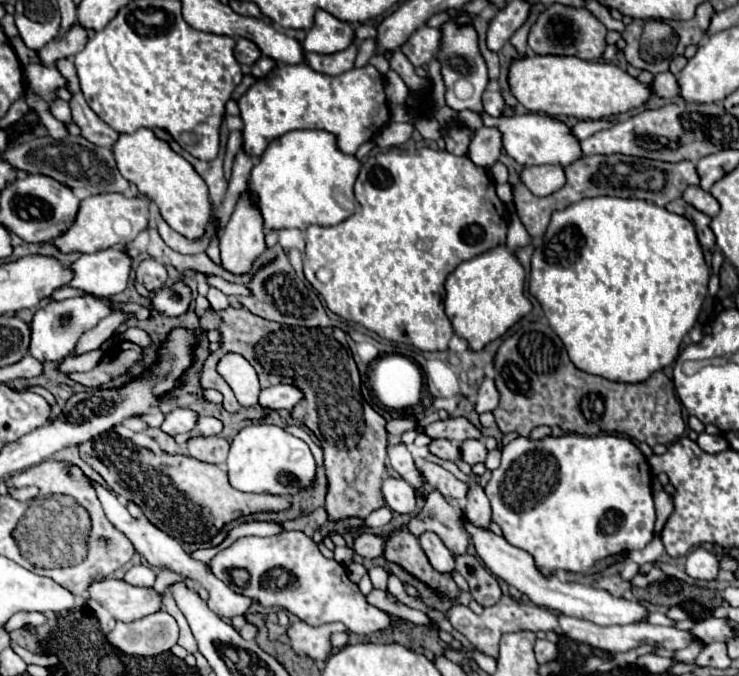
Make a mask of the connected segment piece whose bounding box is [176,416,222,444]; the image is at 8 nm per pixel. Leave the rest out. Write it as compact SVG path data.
M202 416L202 418L198 418L196 426L194 426L190 432L186 432L186 434L182 434L182 436L176 436L176 440L178 440L180 444L184 444L184 442L186 442L186 440L190 440L190 438L206 438L206 436L216 436L220 430L222 430L222 422L220 422L220 420Z

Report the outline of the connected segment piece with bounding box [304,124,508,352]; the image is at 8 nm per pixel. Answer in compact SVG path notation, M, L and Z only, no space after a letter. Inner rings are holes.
M456 124L444 130L448 152L424 146L414 152L391 148L370 154L364 158L358 174L358 182L366 192L366 208L358 210L338 226L310 226L306 230L304 274L306 280L324 296L326 306L334 314L354 320L392 342L412 344L430 352L448 350L448 342L454 332L444 314L444 282L462 262L484 254L486 250L494 250L494 246L504 246L508 230L506 206L500 198L496 212L496 192L494 182L490 188L490 174L474 166L474 162L464 156L468 152L470 138L472 130ZM322 266L334 272L328 284L318 284L318 278L314 276L314 272Z

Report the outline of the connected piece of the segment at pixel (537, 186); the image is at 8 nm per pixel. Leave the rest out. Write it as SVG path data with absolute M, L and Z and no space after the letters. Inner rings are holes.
M542 164L542 166L526 166L520 172L520 180L534 196L546 196L554 190L562 188L566 182L562 166Z

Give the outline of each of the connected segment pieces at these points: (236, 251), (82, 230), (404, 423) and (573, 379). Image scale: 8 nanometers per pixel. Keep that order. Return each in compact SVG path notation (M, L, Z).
M244 192L220 238L222 268L230 274L242 276L252 270L254 260L264 250L264 228L256 200L252 200L248 192Z
M124 194L88 196L80 202L80 210L74 224L64 234L54 238L54 246L64 254L70 252L92 254L112 248L116 244L128 246L148 226L148 218L150 218L150 200L146 196L136 198L126 198Z
M398 418L398 420L390 420L388 424L386 424L386 430L390 432L390 434L394 434L394 436L400 436L400 434L404 434L404 432L408 432L408 430L416 430L420 424L418 424L418 420L414 420L414 418Z
M526 316L516 322L496 352L494 370L496 390L500 392L500 404L494 410L494 418L504 434L516 432L528 436L532 428L546 424L558 426L566 434L614 434L634 442L646 442L648 446L668 446L686 430L674 382L664 372L654 372L640 384L618 384L586 374L570 362L560 338L546 318Z

